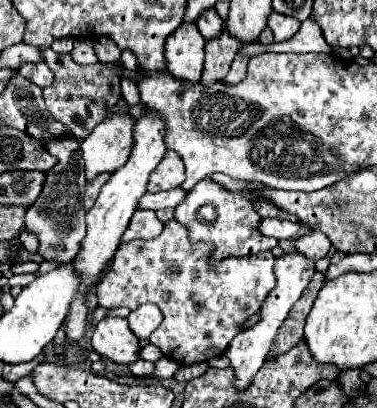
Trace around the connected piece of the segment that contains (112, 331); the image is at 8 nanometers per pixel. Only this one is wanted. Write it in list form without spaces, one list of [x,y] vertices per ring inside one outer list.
[[[124,317],[102,319],[92,333],[92,347],[96,353],[118,365],[134,363],[140,353],[138,337],[128,329]]]

